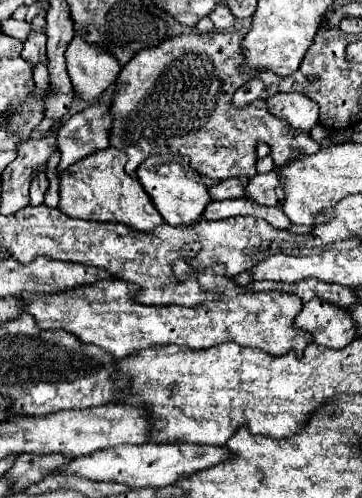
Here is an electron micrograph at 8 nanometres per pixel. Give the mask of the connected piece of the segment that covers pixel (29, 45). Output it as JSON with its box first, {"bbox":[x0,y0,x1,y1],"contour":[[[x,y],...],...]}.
{"bbox":[23,32,47,66],"contour":[[[31,32],[29,34],[29,40],[23,44],[23,58],[29,60],[33,66],[37,66],[39,62],[47,62],[47,56],[45,56],[45,40],[47,36],[43,32]]]}

